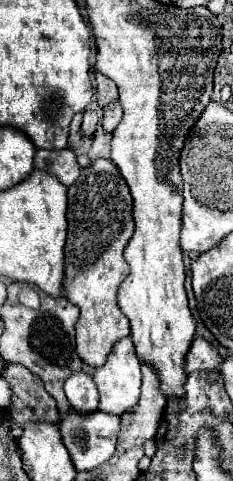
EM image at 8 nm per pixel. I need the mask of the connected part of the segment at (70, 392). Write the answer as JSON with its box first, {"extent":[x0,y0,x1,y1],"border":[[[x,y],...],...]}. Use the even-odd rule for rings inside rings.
{"extent":[64,371,98,413],"border":[[[86,371],[72,373],[72,377],[68,377],[64,383],[64,391],[70,405],[78,411],[90,413],[98,409],[98,389],[92,375],[88,375]]]}

